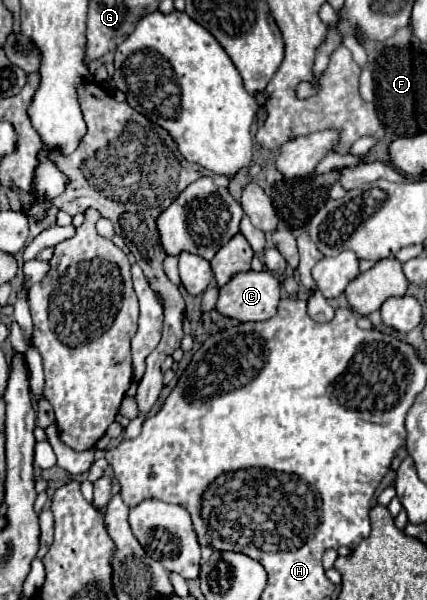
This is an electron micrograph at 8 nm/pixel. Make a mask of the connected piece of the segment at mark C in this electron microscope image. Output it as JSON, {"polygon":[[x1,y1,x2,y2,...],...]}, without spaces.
{"polygon":[[267,269,259,273,245,271,245,273,237,273,225,287,219,289,219,301,215,309,221,315,237,319,237,321,265,321,277,313,279,299,281,299,281,283,277,275,269,273]]}

